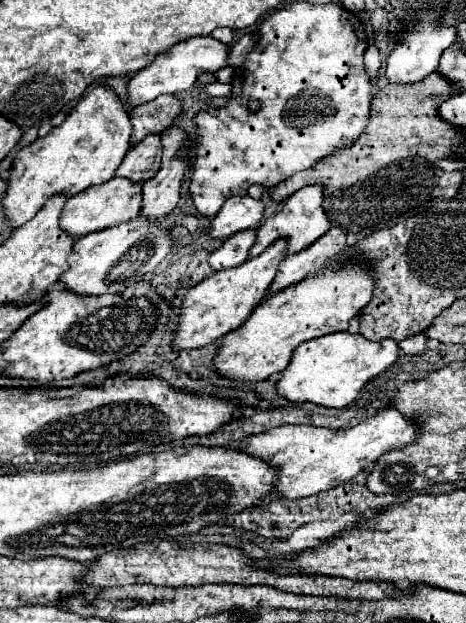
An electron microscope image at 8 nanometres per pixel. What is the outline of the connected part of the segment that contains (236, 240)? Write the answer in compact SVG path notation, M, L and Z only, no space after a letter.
M241 230L241 234L233 234L229 240L223 242L221 248L217 248L209 264L213 270L223 270L223 268L233 268L243 264L249 258L249 250L255 244L257 230Z

